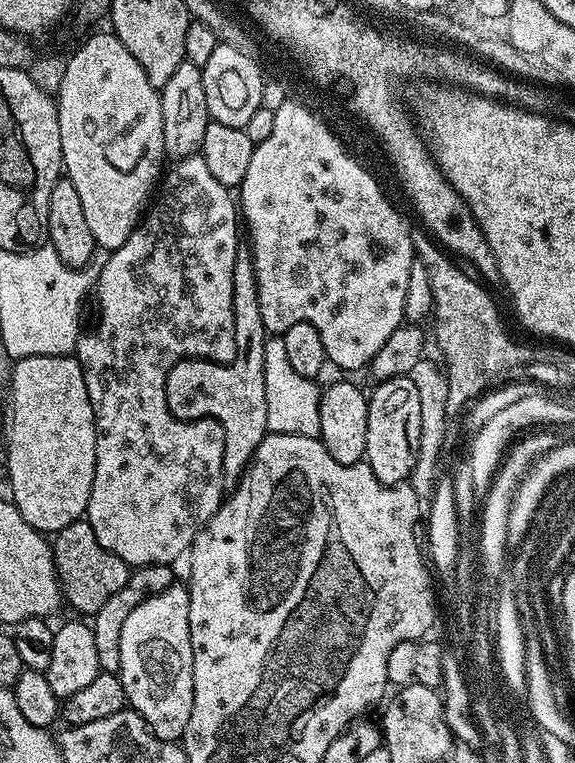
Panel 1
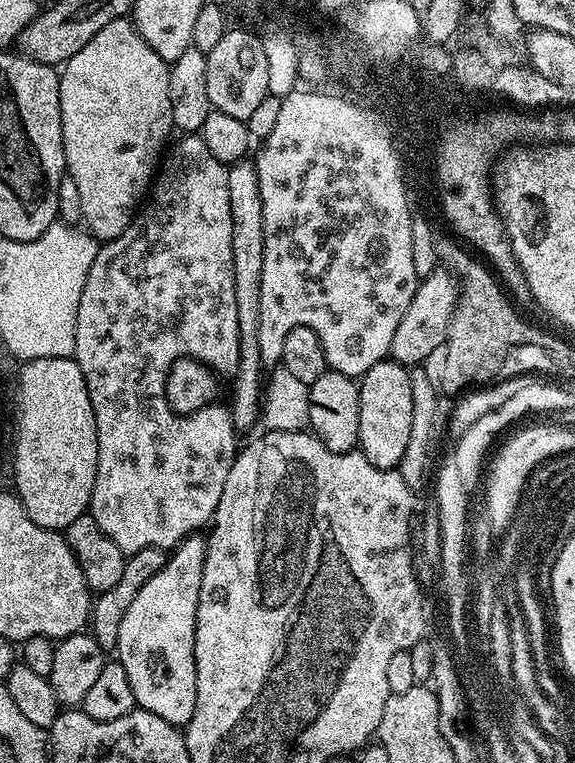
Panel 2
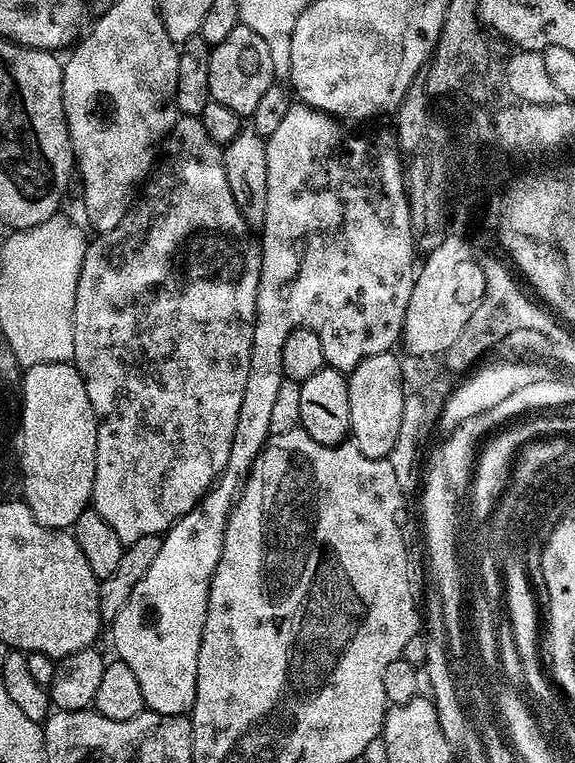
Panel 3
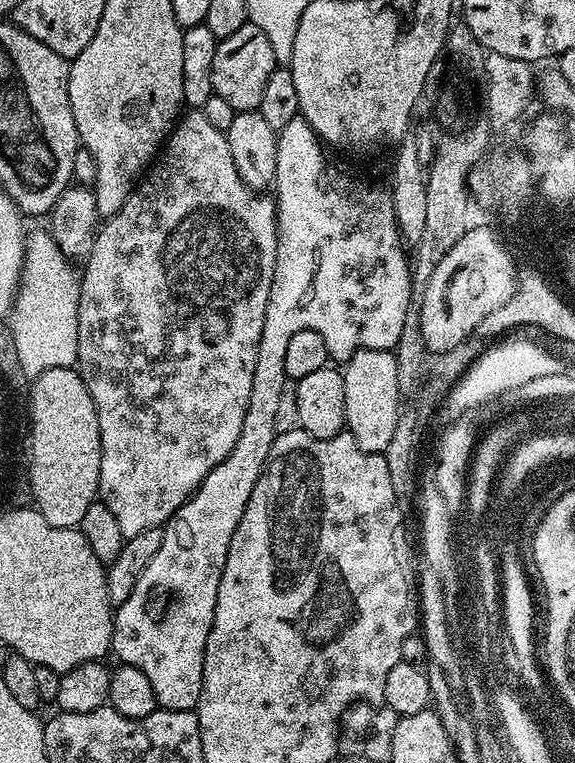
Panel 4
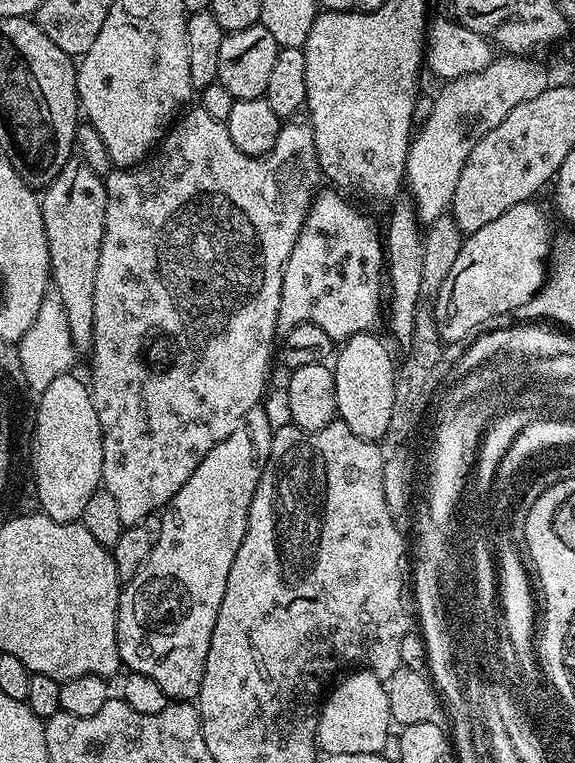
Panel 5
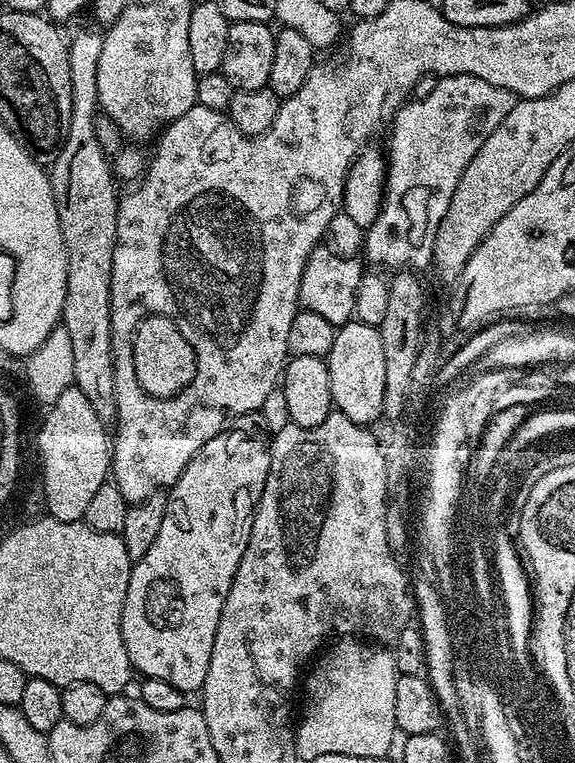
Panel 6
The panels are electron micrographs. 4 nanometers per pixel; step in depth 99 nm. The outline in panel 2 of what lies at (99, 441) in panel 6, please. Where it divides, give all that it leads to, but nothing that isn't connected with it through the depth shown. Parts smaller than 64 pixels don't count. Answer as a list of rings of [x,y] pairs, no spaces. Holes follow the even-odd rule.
[[[72,356],[38,358],[27,361],[19,369],[19,386],[24,390],[24,424],[21,425],[19,469],[14,473],[14,492],[38,527],[66,530],[74,518],[89,511],[98,470],[98,434],[86,379]]]

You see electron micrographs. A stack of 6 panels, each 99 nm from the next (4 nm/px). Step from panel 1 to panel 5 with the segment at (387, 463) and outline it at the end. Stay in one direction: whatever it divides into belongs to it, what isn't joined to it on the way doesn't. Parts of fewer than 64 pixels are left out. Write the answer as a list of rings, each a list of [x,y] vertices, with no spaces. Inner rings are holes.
[[[359,332],[354,334],[349,340],[343,341],[339,345],[334,356],[334,371],[336,374],[336,415],[339,419],[350,426],[358,438],[380,442],[390,426],[391,411],[394,410],[394,398],[396,397],[396,374],[397,365],[393,362],[392,356],[388,353],[388,348],[372,332]]]

